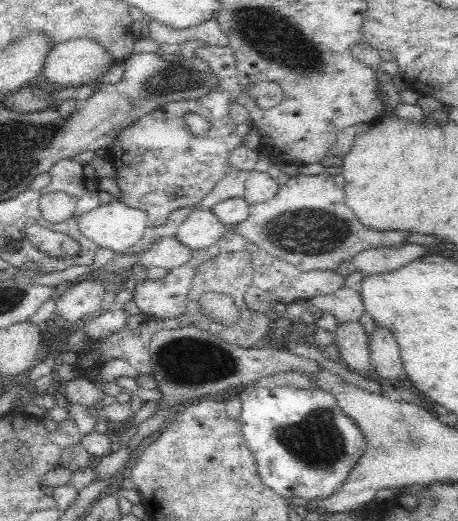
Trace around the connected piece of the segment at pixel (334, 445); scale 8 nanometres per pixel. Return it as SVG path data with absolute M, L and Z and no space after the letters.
M246 386L237 395L242 400L239 417L241 430L256 462L257 476L266 487L285 498L292 496L313 500L329 496L345 479L363 456L367 446L360 426L338 406L334 394L320 388Z

